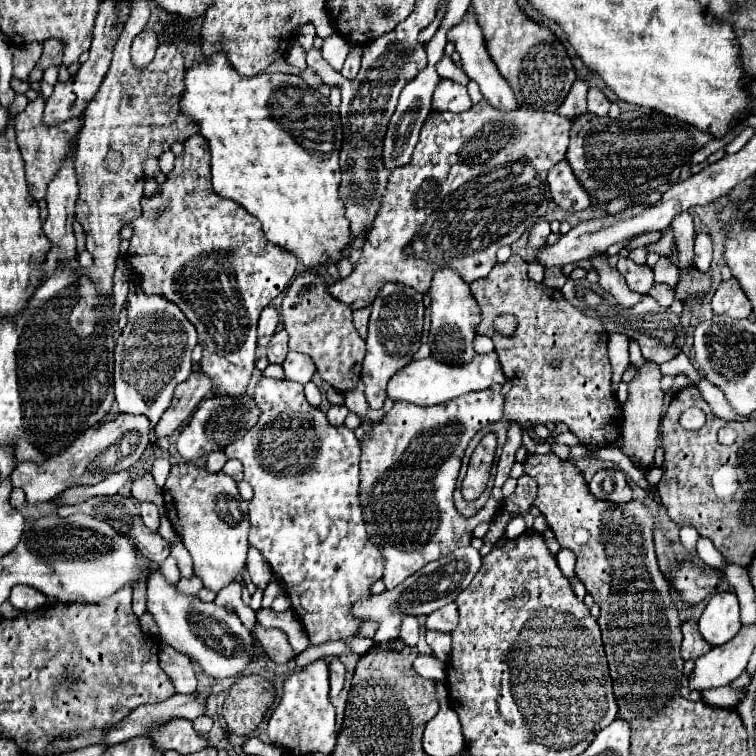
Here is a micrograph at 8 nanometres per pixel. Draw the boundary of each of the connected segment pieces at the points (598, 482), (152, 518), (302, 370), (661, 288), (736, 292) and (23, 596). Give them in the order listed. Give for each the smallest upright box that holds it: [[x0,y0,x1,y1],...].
[[589,467,631,503],[141,503,159,531],[283,353,317,385],[647,285,675,307],[713,279,751,319],[9,585,47,611]]

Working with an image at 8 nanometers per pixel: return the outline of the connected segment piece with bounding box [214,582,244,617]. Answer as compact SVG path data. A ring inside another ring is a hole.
M232 582L230 585L217 593L214 603L219 606L232 606L232 608L236 611L237 616L239 617L239 605L244 603L241 597L242 591L240 583Z

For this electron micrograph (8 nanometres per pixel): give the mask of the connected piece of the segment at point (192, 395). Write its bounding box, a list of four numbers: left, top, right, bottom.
[155,371,213,437]

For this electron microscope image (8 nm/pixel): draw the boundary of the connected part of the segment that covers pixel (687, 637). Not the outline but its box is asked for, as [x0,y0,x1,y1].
[681,621,711,661]

